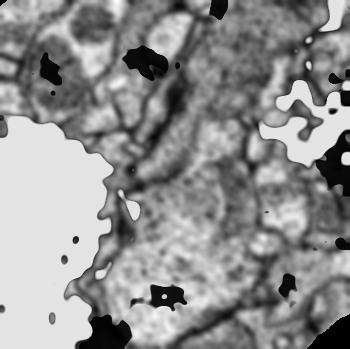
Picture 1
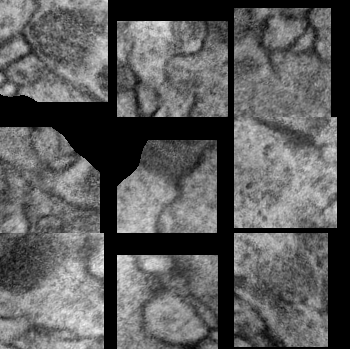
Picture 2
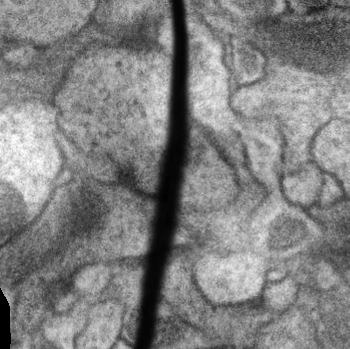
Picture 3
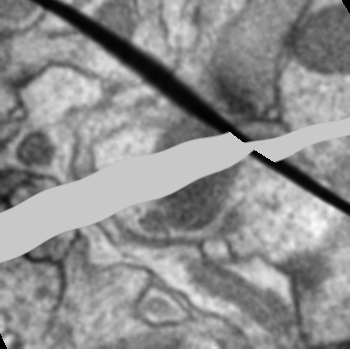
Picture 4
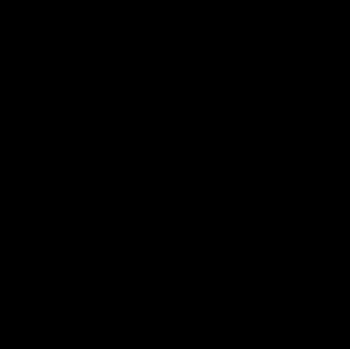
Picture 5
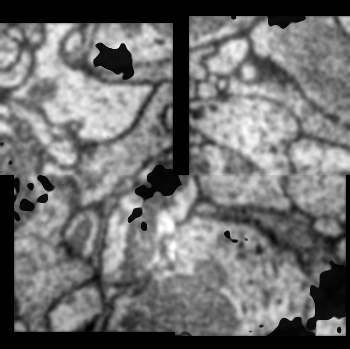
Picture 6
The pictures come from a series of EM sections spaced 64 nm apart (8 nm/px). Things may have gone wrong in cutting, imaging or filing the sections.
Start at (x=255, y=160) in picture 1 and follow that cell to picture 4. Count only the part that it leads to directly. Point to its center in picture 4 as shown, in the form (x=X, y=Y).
(x=115, y=234)

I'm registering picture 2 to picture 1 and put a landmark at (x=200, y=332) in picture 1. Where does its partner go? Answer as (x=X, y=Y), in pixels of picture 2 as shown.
(x=281, y=125)

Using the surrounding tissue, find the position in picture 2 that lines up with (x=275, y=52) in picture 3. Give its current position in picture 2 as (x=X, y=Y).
(x=219, y=27)

